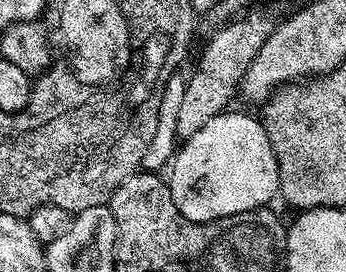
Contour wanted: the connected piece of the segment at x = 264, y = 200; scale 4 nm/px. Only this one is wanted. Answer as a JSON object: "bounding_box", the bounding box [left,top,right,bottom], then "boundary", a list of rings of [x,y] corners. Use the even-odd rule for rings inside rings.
{"bounding_box":[170,111,279,221],"boundary":[[[225,111],[209,119],[209,123],[205,123],[205,127],[197,131],[197,135],[186,138],[178,146],[170,162],[171,194],[175,200],[175,206],[181,211],[181,215],[185,215],[185,219],[216,221],[229,215],[270,206],[271,200],[276,200],[279,192],[279,164],[273,155],[273,147],[269,143],[269,135],[265,131],[262,120],[258,116],[250,117],[247,113],[231,112]]]}

